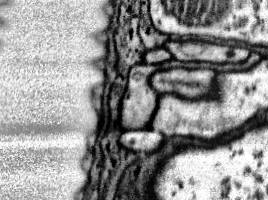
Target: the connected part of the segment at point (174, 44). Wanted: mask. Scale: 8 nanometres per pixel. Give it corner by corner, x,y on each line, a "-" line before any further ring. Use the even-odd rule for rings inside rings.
168,40
164,48
182,62
244,62
250,54
248,48
228,46
228,44
212,44
204,40

